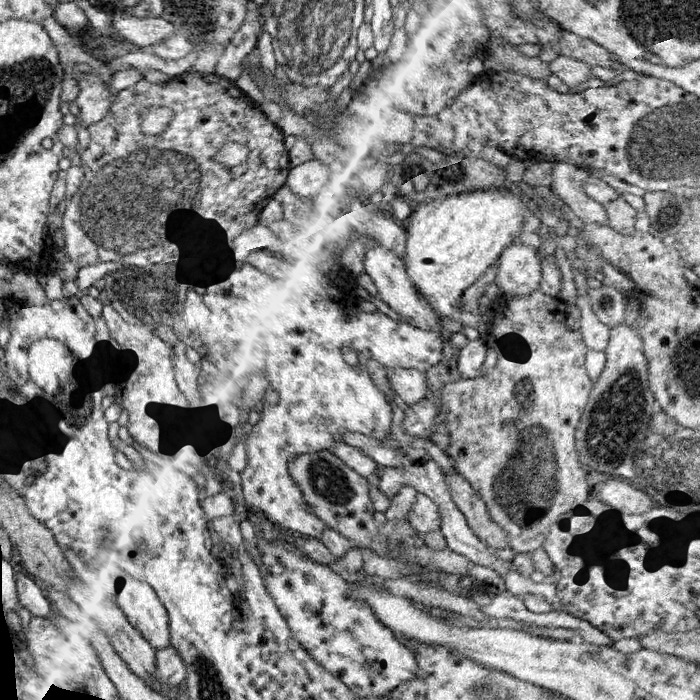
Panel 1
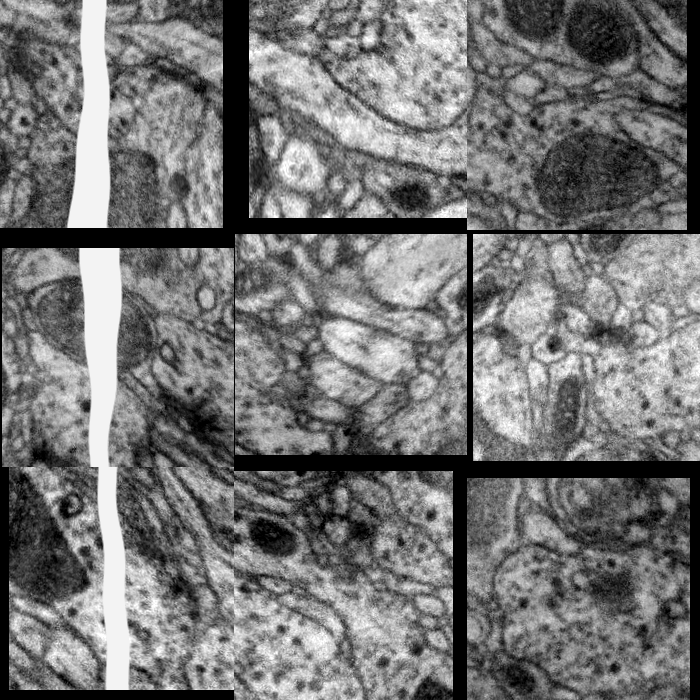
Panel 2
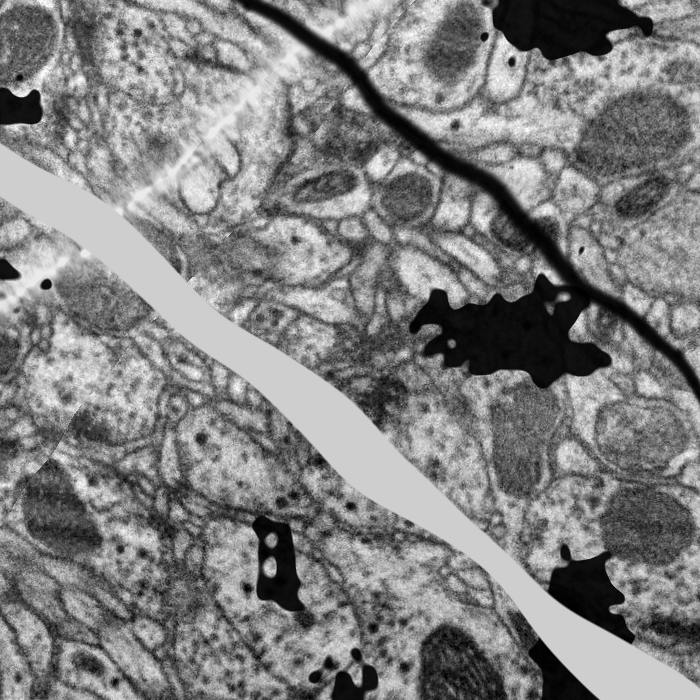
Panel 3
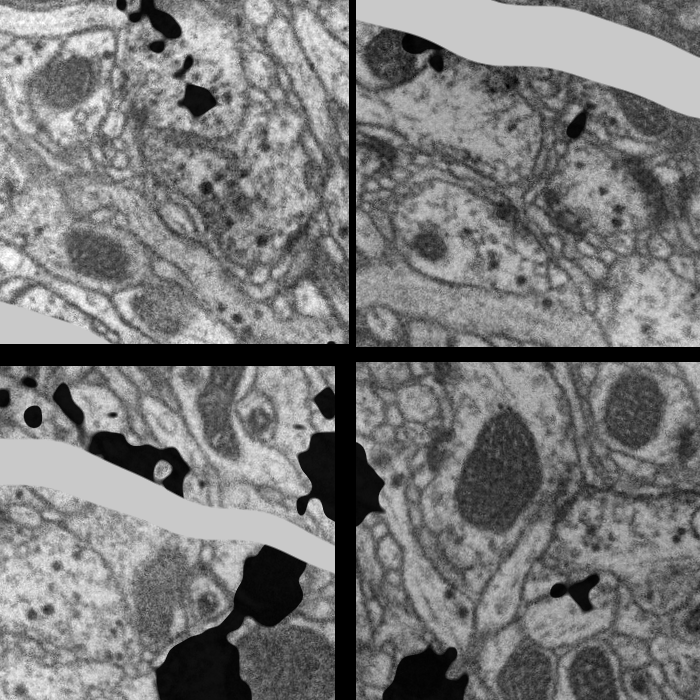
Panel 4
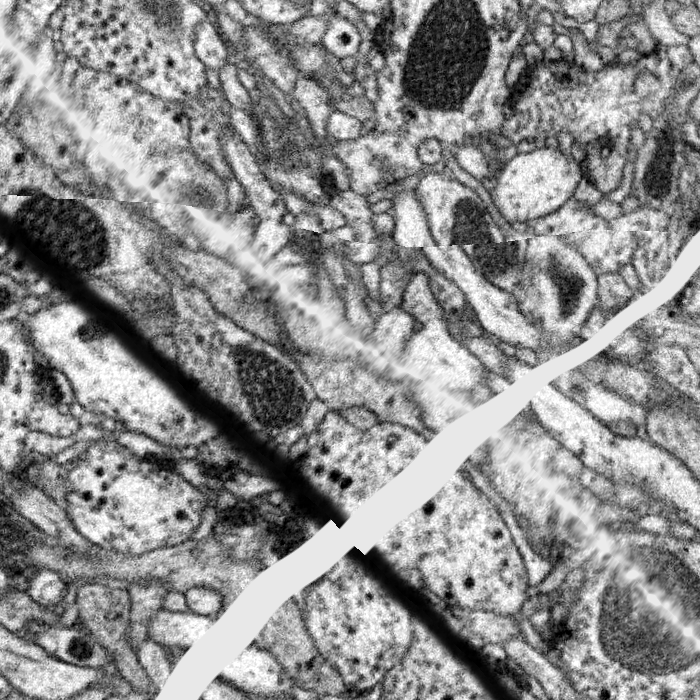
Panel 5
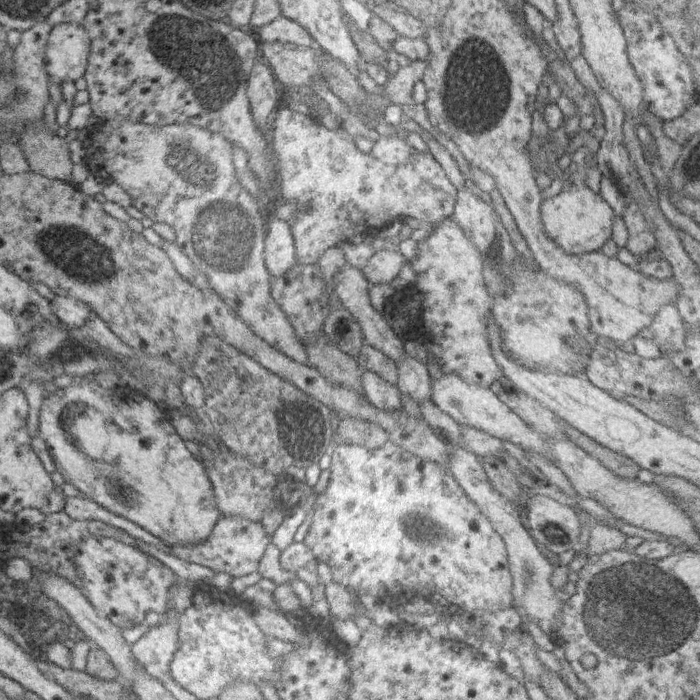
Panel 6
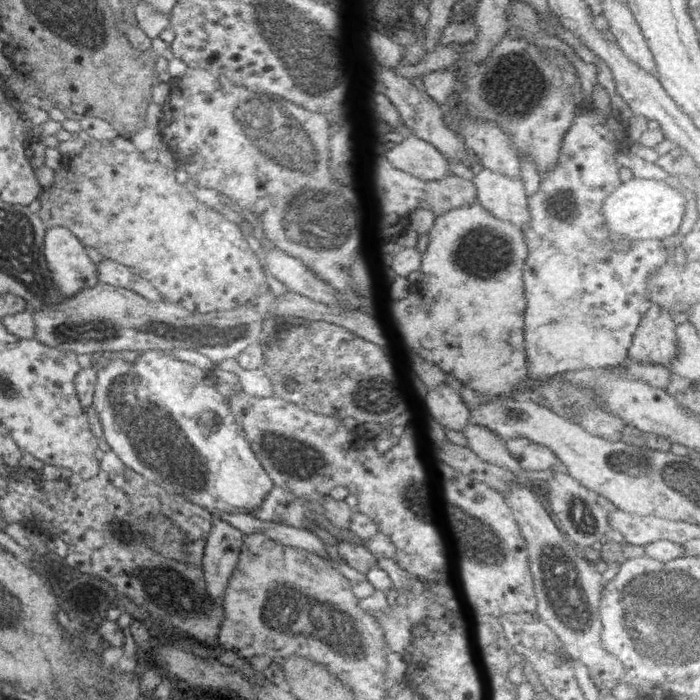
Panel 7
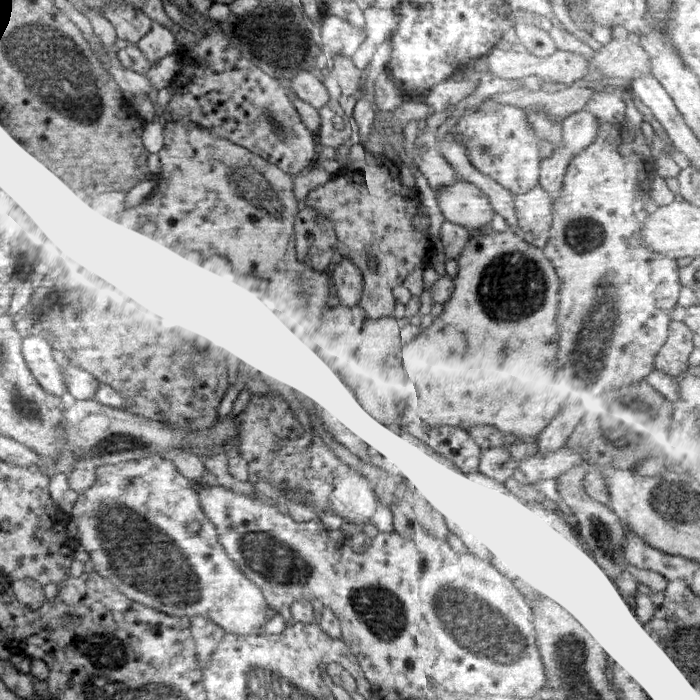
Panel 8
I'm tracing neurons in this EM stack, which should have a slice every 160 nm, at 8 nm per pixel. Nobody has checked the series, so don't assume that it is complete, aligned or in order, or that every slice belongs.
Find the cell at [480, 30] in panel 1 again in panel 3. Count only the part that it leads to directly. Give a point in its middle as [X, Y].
[438, 58]

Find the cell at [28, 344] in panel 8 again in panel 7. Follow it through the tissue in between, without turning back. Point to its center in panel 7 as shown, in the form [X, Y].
[71, 269]

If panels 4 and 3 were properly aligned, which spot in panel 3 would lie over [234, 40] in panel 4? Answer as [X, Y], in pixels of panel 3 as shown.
[177, 11]

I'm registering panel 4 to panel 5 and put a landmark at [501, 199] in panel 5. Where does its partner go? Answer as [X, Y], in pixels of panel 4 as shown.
[552, 617]

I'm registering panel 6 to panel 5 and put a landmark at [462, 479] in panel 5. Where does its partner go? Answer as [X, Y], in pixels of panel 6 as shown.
[437, 476]

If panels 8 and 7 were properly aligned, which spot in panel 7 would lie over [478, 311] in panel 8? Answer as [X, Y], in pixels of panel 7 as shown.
[455, 272]

